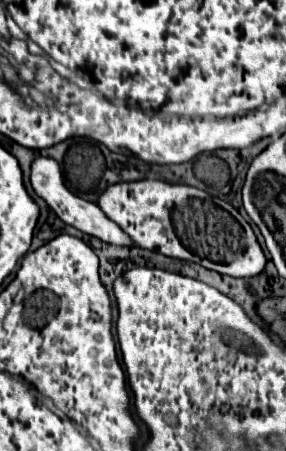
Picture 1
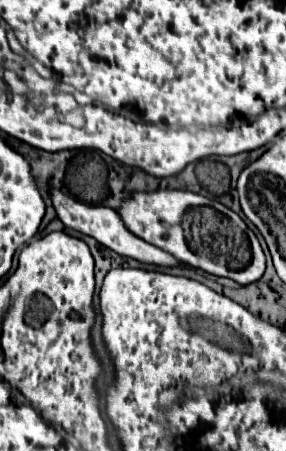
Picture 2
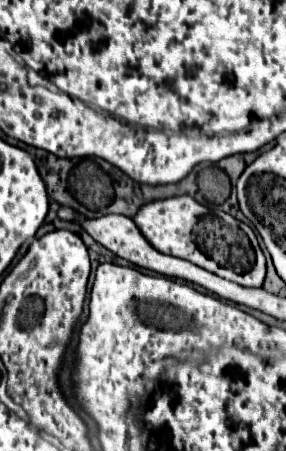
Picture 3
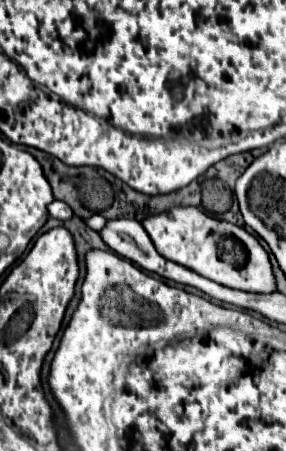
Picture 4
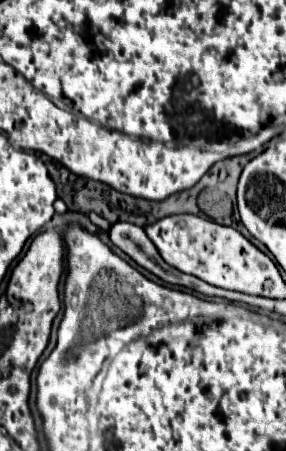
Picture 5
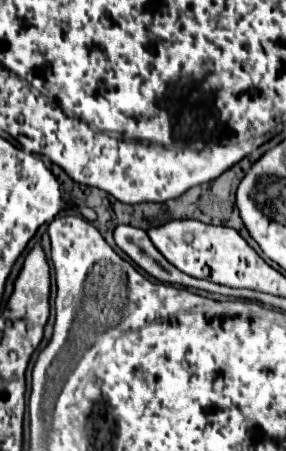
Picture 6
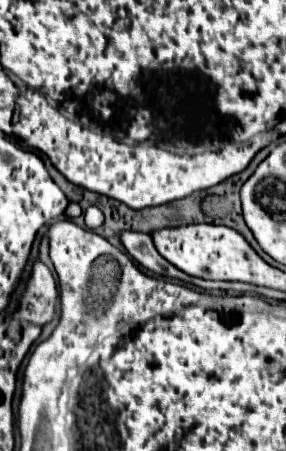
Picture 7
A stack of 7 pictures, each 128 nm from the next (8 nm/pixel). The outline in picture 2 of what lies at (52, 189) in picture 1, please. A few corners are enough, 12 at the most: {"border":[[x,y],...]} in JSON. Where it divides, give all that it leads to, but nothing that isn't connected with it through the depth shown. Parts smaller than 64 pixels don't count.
{"border":[[52,190],[64,226],[144,264],[182,266],[134,236],[116,210]]}

